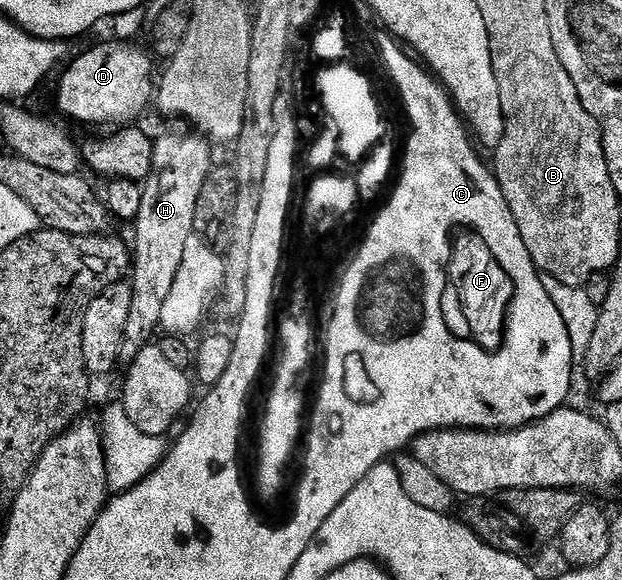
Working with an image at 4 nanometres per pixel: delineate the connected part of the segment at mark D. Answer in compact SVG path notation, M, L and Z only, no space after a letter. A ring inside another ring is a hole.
M106 41L93 47L68 62L69 70L57 85L58 107L71 120L85 125L109 127L109 117L129 117L136 122L145 113L145 97L151 97L149 86L155 82L154 58L148 52L145 54L137 43L129 41Z

